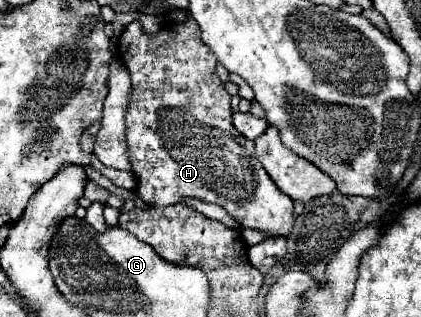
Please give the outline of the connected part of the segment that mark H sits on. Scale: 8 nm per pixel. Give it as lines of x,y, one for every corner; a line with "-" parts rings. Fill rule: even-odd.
190,17
183,24
163,27
162,34
145,36
137,20
125,28
119,38
119,56
129,70
133,92
127,108
127,150
133,174
137,178
137,194
151,206
171,206
187,198
213,202
225,208
241,226
261,230
269,238
289,236
295,224
293,200
285,196
255,156
255,144
235,130
231,124
231,96
223,88
215,66
217,56
203,43
196,21

